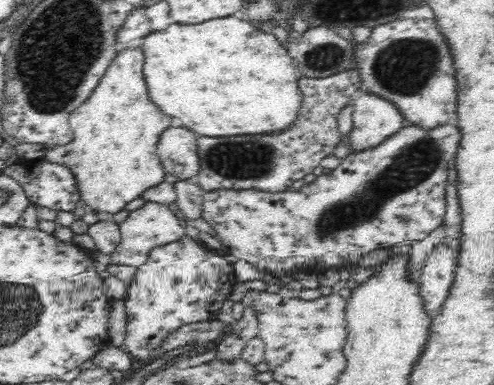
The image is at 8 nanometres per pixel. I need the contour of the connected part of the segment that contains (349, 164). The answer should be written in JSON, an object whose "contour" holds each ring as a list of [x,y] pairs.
{"contour":[[[453,123],[439,125],[435,129],[421,129],[417,125],[405,125],[397,133],[388,137],[377,147],[369,147],[365,151],[351,153],[348,157],[340,161],[340,164],[331,170],[330,174],[322,174],[308,184],[302,186],[298,191],[285,190],[282,192],[265,192],[258,189],[216,189],[204,192],[202,203],[202,218],[207,221],[217,232],[218,239],[226,245],[230,253],[249,265],[253,265],[259,271],[265,271],[274,275],[275,278],[286,275],[287,271],[298,270],[299,272],[308,271],[313,267],[325,267],[330,270],[336,269],[341,265],[352,265],[375,249],[385,249],[397,245],[401,241],[421,241],[425,239],[436,227],[444,223],[446,213],[446,185],[447,185],[447,165],[453,163],[457,157],[458,143],[461,139],[460,128]]]}

